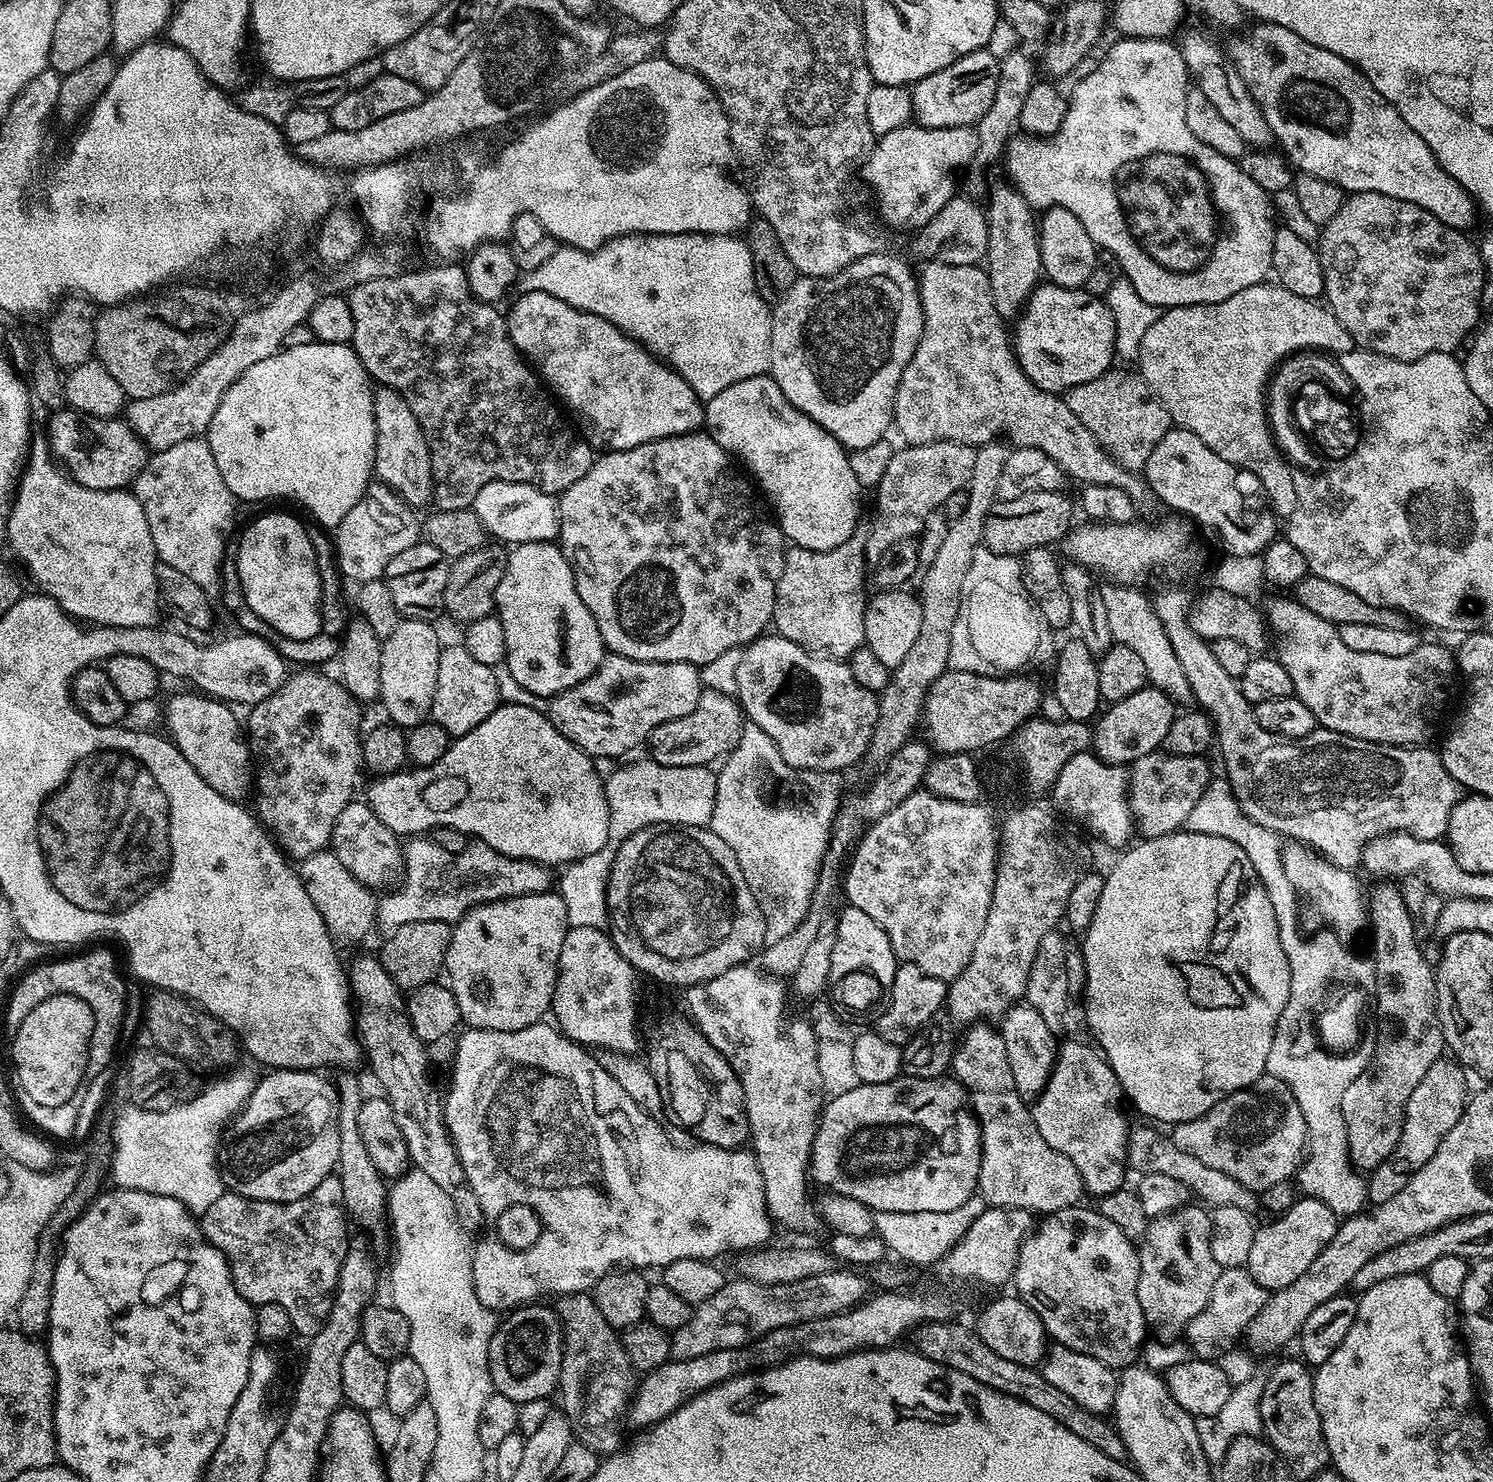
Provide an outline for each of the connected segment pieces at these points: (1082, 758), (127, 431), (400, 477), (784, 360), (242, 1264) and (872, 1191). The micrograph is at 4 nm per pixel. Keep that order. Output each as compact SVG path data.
M1088 750L1080 752L1062 766L1050 789L1051 796L1069 821L1077 820L1090 835L1097 836L1102 843L1123 849L1133 839L1134 821L1128 805L1128 772L1121 765L1107 764Z
M67 406L51 413L47 419L49 420L46 439L55 459L82 486L90 486L90 490L127 489L135 481L136 475L148 465L150 449L125 419L86 416Z
M383 386L374 392L374 426L376 427L376 453L374 476L379 483L395 492L405 504L420 510L423 504L432 504L432 463L426 446L426 434L414 418L414 410L394 389Z
M883 251L875 252L872 256L863 256L833 276L800 276L794 282L794 286L790 286L790 290L786 290L782 299L775 301L774 307L771 309L772 329L768 343L768 372L772 380L778 382L782 394L786 394L786 398L795 408L802 410L802 414L806 414L818 426L822 426L822 430L831 434L846 450L862 450L889 435L888 428L890 432L894 424L892 407L898 390L898 382L902 378L902 370L906 370L906 366L912 360L914 350L924 332L924 311L920 305L920 285L917 273L914 268L912 272L911 266L906 261L888 255L887 251Z
M339 1175L326 1177L310 1194L298 1198L294 1202L266 1202L251 1200L239 1196L236 1192L224 1191L199 1217L200 1229L204 1236L228 1260L232 1271L232 1281L242 1294L254 1306L277 1304L286 1310L295 1335L311 1338L322 1330L326 1318L330 1314L332 1299L338 1286L340 1267L344 1261L346 1243L344 1244L344 1199L342 1198L342 1182Z
M901 1074L897 1080L881 1084L859 1083L854 1090L846 1090L846 1094L831 1097L818 1117L816 1137L812 1143L810 1176L829 1193L854 1198L873 1212L941 1212L962 1206L962 1202L977 1195L980 1183L980 1124L972 1109L968 1107L968 1093L955 1078L949 1078L947 1075L938 1078L914 1078Z

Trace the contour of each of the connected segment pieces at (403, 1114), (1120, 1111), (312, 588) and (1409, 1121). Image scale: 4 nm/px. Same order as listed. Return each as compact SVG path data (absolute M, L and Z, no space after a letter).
M375 955L360 956L349 967L346 972L348 986L350 989L350 1000L354 1005L354 1031L359 1039L363 1055L366 1057L366 1064L372 1067L376 1080L381 1084L383 1095L387 1096L390 1106L394 1106L394 1119L398 1121L398 1130L402 1130L402 1138L406 1138L408 1147L408 1159L411 1167L418 1171L435 1176L448 1192L454 1202L454 1210L457 1211L457 1222L469 1234L476 1234L476 1231L486 1223L484 1211L480 1208L478 1194L468 1185L468 1179L464 1173L464 1167L460 1161L460 1155L452 1144L452 1137L448 1135L448 1127L444 1124L444 1109L442 1107L441 1093L436 1093L432 1085L432 1076L428 1073L428 1052L429 1049L414 1034L414 1028L410 1026L408 1017L408 1006L405 993L386 974L386 970L380 965Z
M1068 1040L1057 1047L1056 1061L1050 1078L1040 1095L1031 1101L1030 1111L1034 1118L1034 1126L1038 1126L1038 1134L1042 1134L1042 1138L1046 1138L1046 1142L1050 1142L1054 1150L1066 1154L1066 1158L1074 1162L1074 1167L1078 1169L1084 1183L1085 1193L1089 1197L1099 1198L1125 1187L1124 1172L1126 1173L1128 1163L1130 1123L1128 1124L1127 1118L1124 1117L1124 1091L1114 1070L1103 1055L1091 1043L1088 1044L1083 1044L1080 1040Z
M268 512L265 516L260 516L244 533L240 536L240 544L235 545L236 557L238 558L238 578L242 582L242 594L246 594L246 602L262 622L266 622L272 627L273 632L277 632L284 638L314 638L322 631L322 621L320 618L320 582L322 572L316 569L316 548L312 545L312 536L304 529L304 524L296 516L291 516L288 512Z
M1442 1058L1434 1062L1430 1070L1426 1070L1426 1078L1418 1082L1414 1094L1410 1094L1406 1102L1404 1125L1398 1144L1390 1156L1367 1177L1368 1200L1373 1205L1386 1202L1386 1198L1394 1198L1394 1194L1398 1194L1398 1190L1402 1190L1402 1186L1406 1186L1406 1182L1410 1182L1410 1178L1418 1174L1418 1170L1422 1170L1430 1158L1434 1158L1442 1138L1450 1134L1469 1099L1468 1080L1463 1071L1465 1069L1452 1058Z

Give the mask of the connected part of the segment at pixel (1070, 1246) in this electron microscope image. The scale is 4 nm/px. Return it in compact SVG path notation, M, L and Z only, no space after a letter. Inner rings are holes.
M1084 1207L1054 1210L1033 1227L1018 1250L1014 1292L1042 1318L1044 1331L1055 1343L1078 1350L1078 1354L1090 1354L1090 1358L1098 1358L1107 1368L1121 1370L1137 1363L1136 1355L1144 1344L1144 1335L1147 1337L1150 1332L1138 1303L1140 1253L1137 1245L1126 1238L1114 1222L1102 1218L1095 1207Z

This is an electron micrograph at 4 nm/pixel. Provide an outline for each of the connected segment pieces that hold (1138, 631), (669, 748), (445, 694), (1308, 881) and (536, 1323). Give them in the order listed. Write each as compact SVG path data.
M1105 583L1101 587L1102 602L1106 602L1106 615L1110 622L1110 634L1113 641L1122 646L1130 646L1142 657L1142 663L1146 665L1148 684L1153 688L1162 690L1173 701L1186 702L1192 700L1190 682L1186 682L1186 674L1182 665L1178 663L1178 654L1174 654L1174 646L1170 646L1170 638L1166 638L1166 630L1158 618L1153 601L1148 600L1140 593L1136 586Z
M704 690L690 714L662 722L662 726L655 728L648 735L646 748L652 751L651 759L664 767L711 765L712 760L719 761L736 749L745 723L746 717L735 696Z
M456 642L441 647L438 658L438 686L434 686L431 723L442 726L449 737L465 736L474 726L486 722L490 714L500 707L498 682L495 681L493 665L477 662L463 643Z
M1288 842L1281 847L1280 857L1282 858L1282 866L1286 870L1286 878L1290 878L1290 882L1296 887L1297 893L1305 901L1306 899L1312 903L1312 908L1325 920L1327 927L1335 932L1341 938L1349 938L1348 936L1356 936L1360 931L1366 928L1366 892L1360 889L1358 881L1352 877L1353 873L1347 868L1339 868L1334 866L1318 852L1312 851L1306 844L1298 844Z
M543 1303L525 1304L505 1315L497 1323L496 1333L490 1338L488 1347L488 1369L492 1379L492 1387L510 1398L518 1406L522 1402L530 1402L534 1398L548 1398L557 1391L562 1370L562 1354L564 1353L564 1333L560 1317L551 1307L543 1308Z

